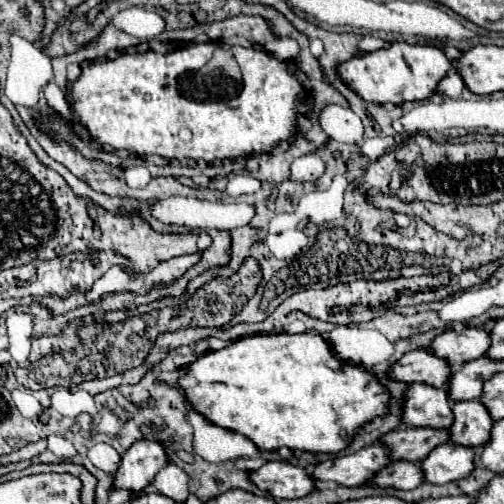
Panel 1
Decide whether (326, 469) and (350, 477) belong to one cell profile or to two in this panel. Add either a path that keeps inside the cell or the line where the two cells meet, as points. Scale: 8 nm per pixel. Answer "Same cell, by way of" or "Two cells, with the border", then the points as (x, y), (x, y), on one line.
Same cell, by way of (337, 473)

